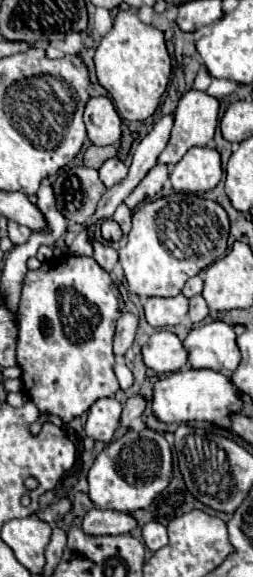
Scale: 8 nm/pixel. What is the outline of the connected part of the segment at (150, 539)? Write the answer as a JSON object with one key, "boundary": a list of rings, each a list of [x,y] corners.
{"boundary":[[[151,521],[151,523],[147,523],[145,527],[143,527],[143,541],[145,541],[145,545],[151,549],[151,551],[159,551],[161,547],[165,547],[167,545],[167,529],[161,525],[161,523],[157,523],[157,521]]]}

